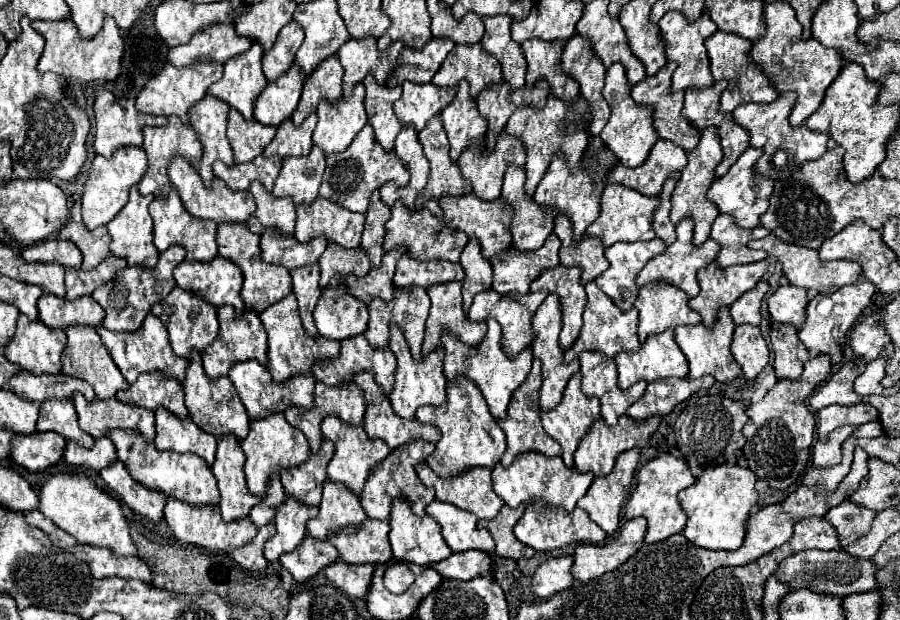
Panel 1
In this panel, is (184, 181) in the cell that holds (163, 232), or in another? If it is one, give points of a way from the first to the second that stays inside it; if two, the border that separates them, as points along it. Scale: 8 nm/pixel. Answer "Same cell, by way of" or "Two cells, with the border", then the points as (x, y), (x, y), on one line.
Two cells, with the border (173, 187), (175, 187), (175, 191), (177, 191), (180, 200), (183, 202), (183, 207), (190, 213), (190, 216), (198, 220), (213, 220), (218, 225)

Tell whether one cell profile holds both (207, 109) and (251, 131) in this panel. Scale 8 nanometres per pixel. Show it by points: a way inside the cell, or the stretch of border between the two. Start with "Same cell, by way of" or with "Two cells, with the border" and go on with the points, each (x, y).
Two cells, with the border (231, 109), (231, 112), (229, 113), (229, 124), (227, 125), (227, 139), (230, 143), (230, 146), (232, 147), (235, 163)

